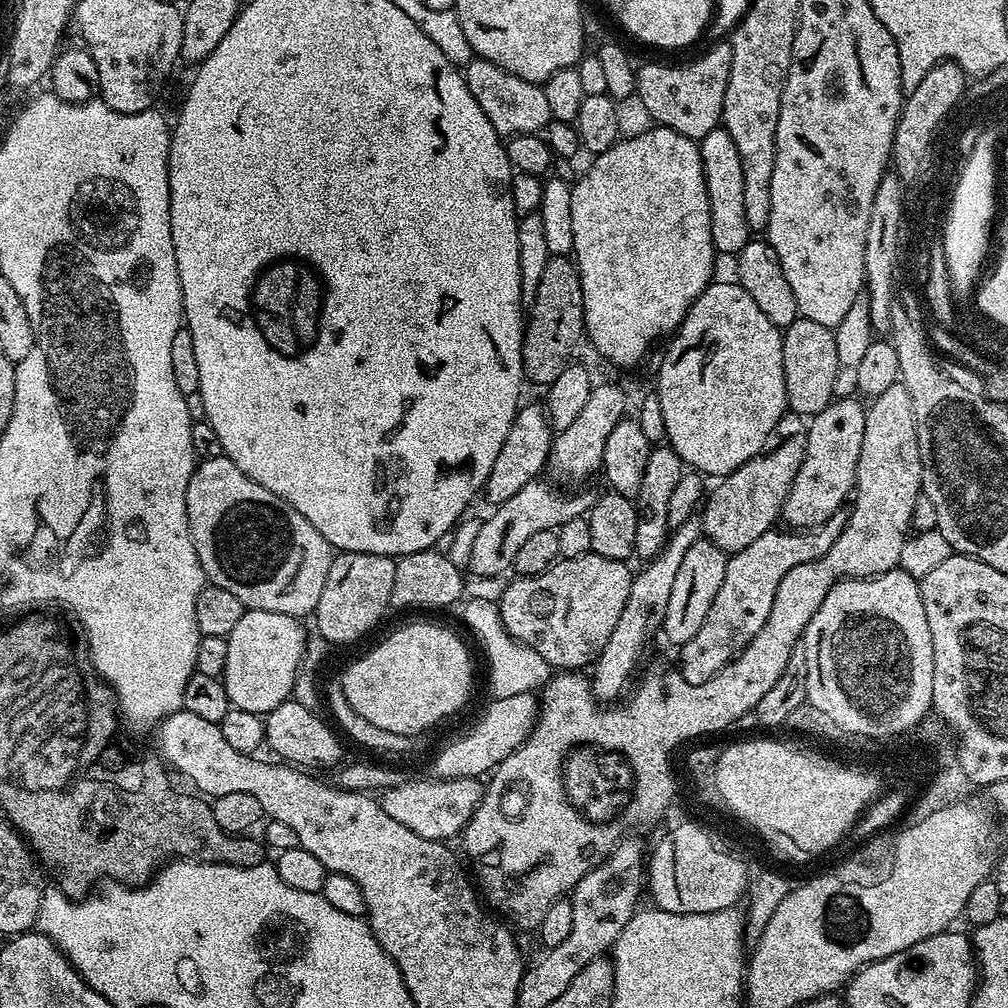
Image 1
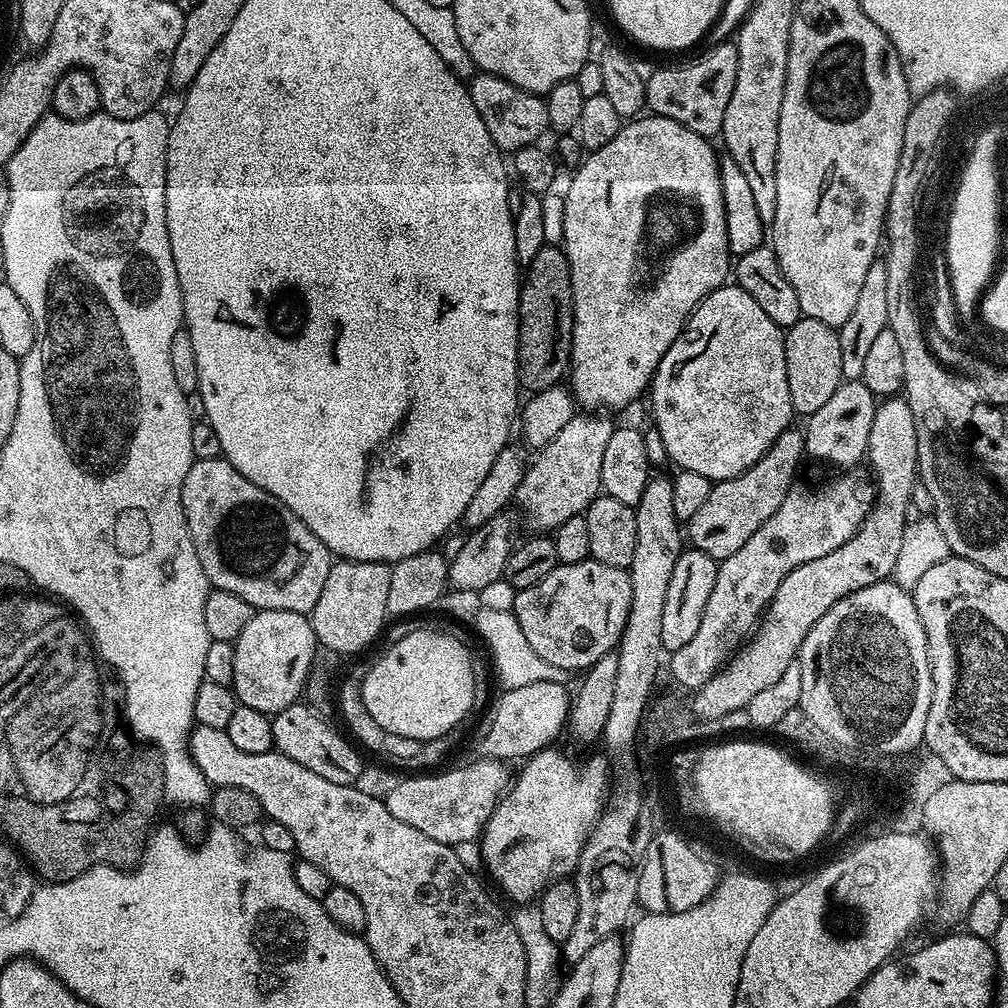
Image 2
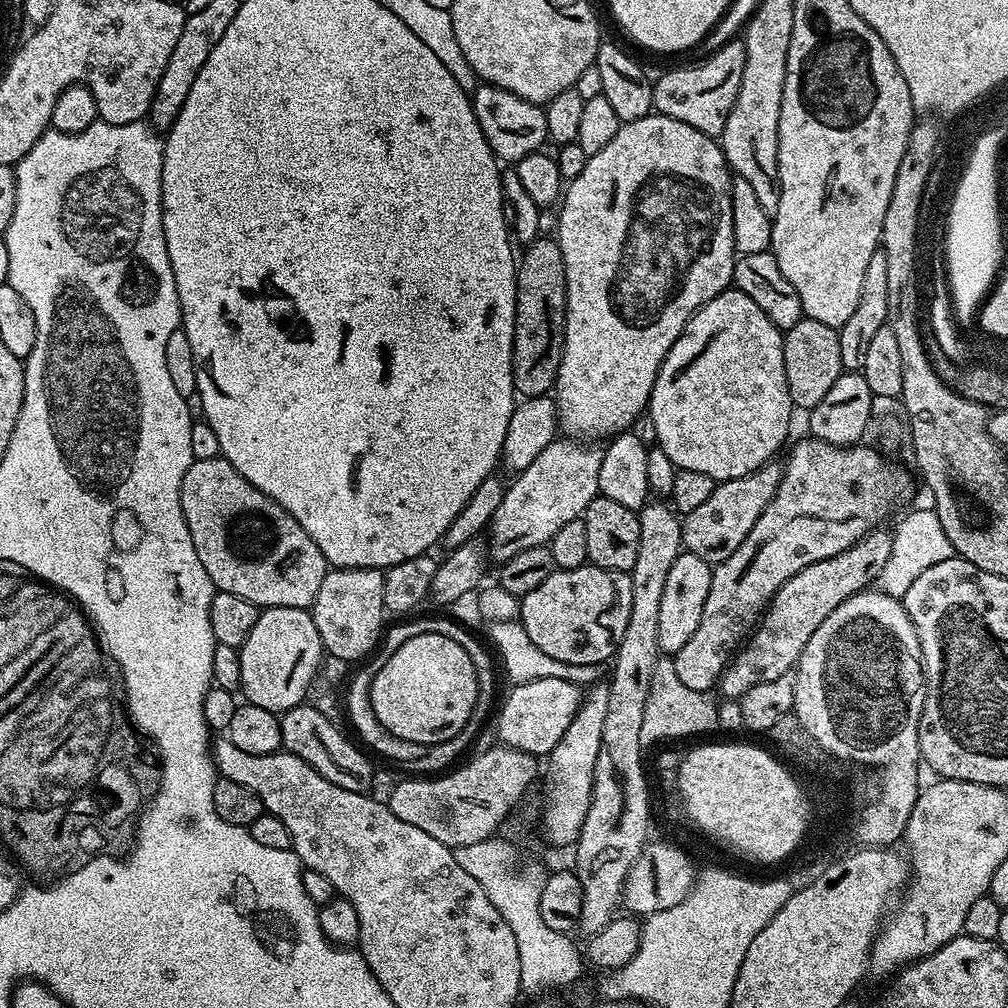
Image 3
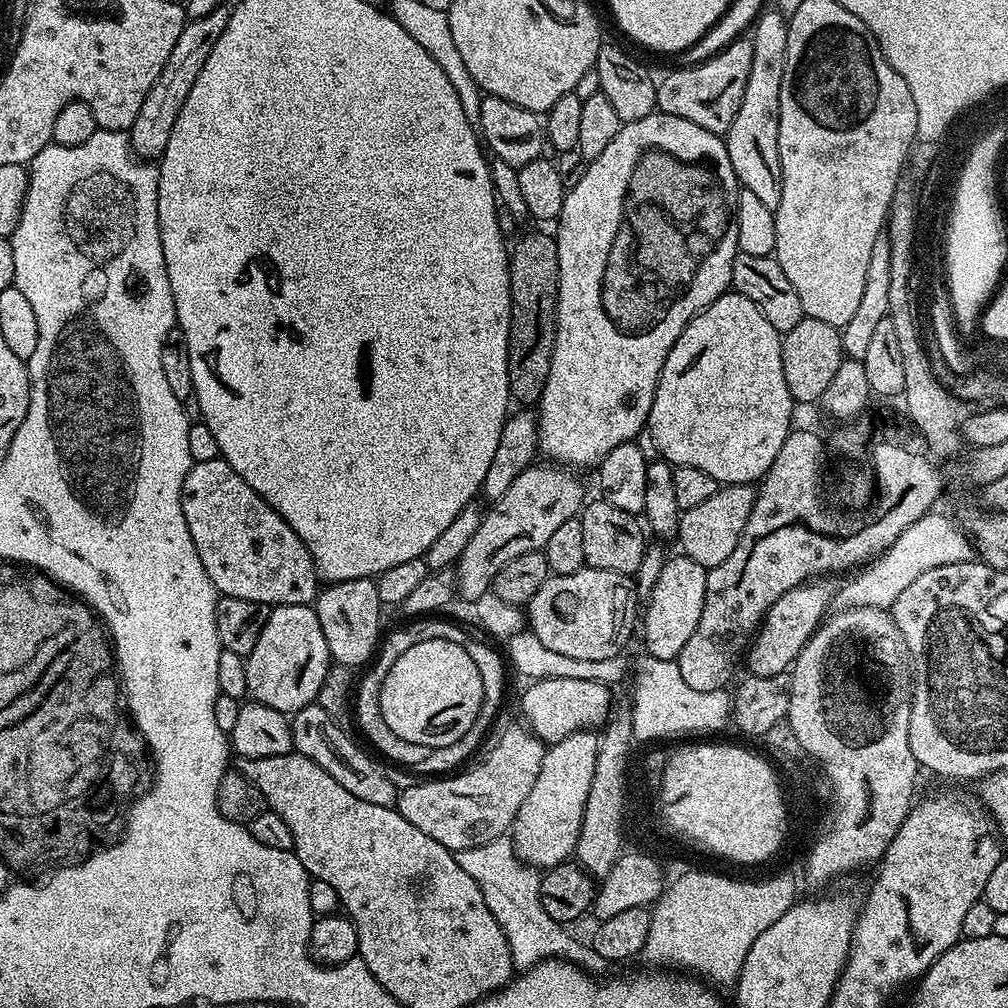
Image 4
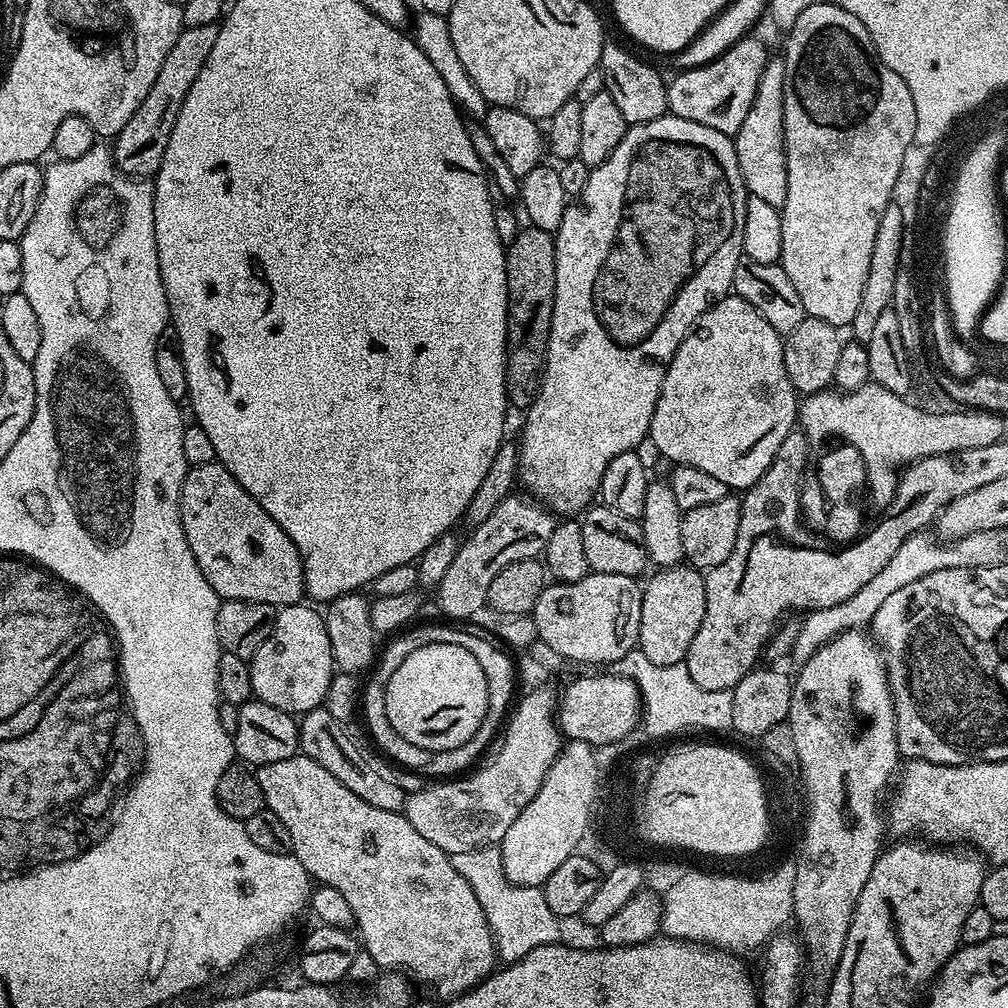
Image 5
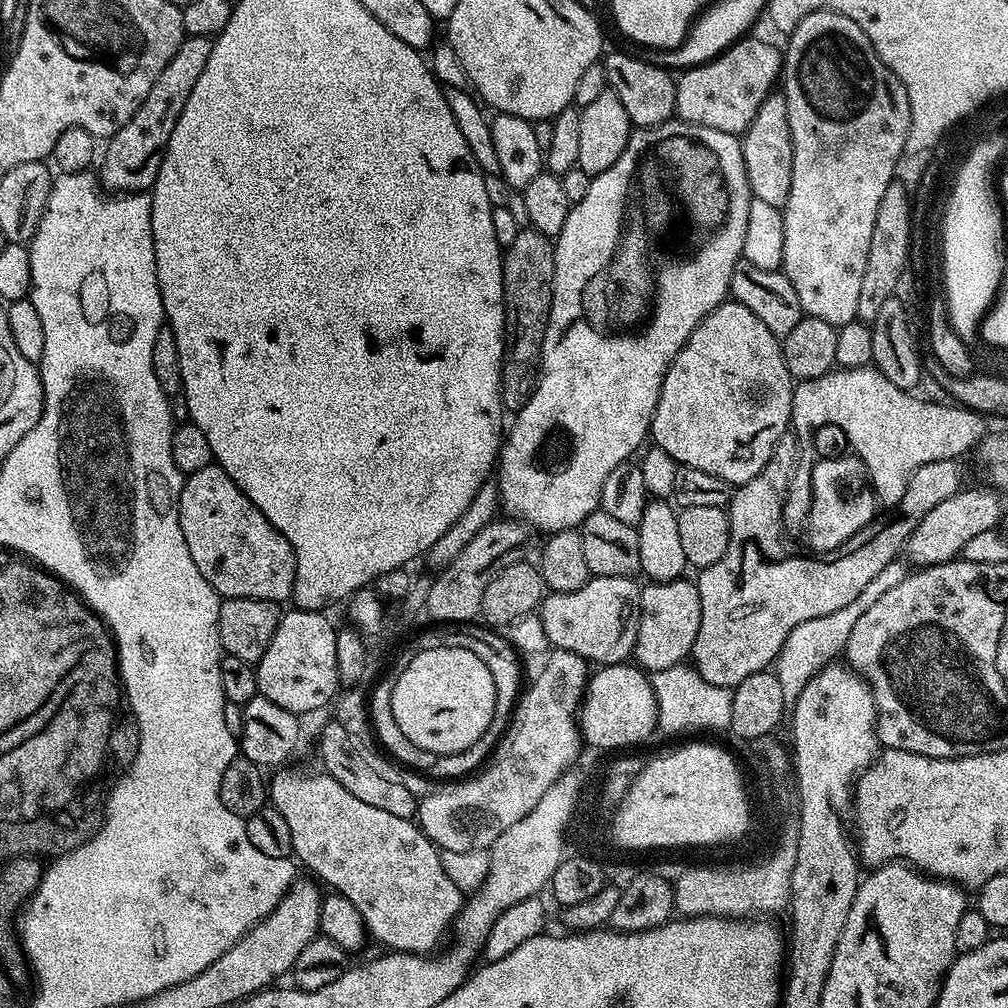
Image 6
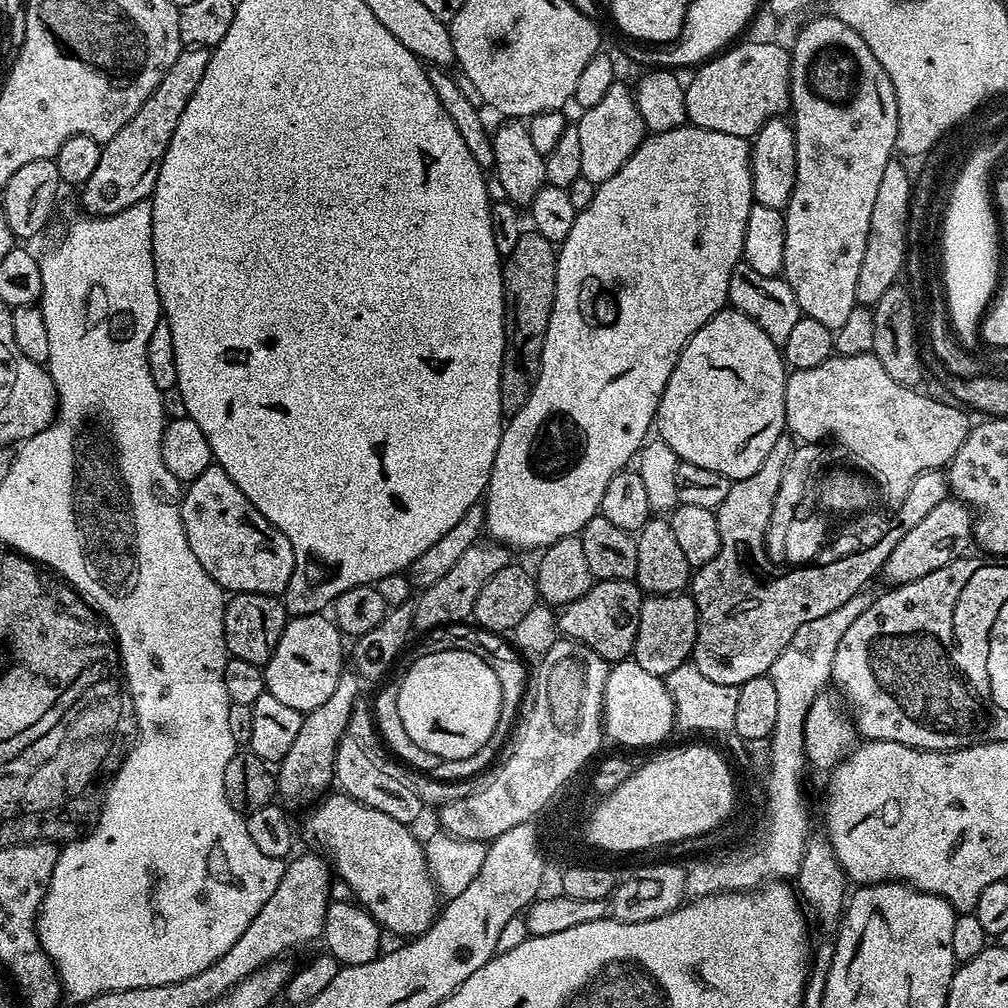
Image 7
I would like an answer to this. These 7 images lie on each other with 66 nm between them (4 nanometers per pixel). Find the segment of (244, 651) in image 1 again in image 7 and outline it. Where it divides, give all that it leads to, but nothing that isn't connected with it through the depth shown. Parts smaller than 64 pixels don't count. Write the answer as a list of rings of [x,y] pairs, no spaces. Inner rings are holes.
[[[324,614],[293,615],[282,630],[282,638],[278,638],[278,646],[274,646],[274,654],[267,664],[263,665],[264,686],[267,692],[274,694],[274,698],[281,700],[285,706],[294,706],[294,710],[302,714],[310,713],[322,706],[322,702],[326,702],[330,694],[334,694],[338,678],[346,668],[346,644],[344,648],[342,633],[335,623],[326,617]]]

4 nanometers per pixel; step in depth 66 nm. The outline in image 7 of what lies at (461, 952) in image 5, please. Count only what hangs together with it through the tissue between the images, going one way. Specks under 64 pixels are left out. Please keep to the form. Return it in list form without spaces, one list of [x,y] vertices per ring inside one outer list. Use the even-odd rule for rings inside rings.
[[[339,790],[325,795],[309,812],[312,813],[304,820],[305,838],[313,840],[317,844],[315,847],[326,854],[335,875],[339,879],[341,876],[345,886],[356,895],[353,896],[355,903],[365,908],[377,924],[387,931],[389,928],[394,935],[404,936],[400,938],[421,936],[438,915],[438,889],[432,883],[432,875],[424,861],[424,844],[416,841],[413,829],[387,814],[381,814],[379,810],[370,810],[370,806],[345,796]]]

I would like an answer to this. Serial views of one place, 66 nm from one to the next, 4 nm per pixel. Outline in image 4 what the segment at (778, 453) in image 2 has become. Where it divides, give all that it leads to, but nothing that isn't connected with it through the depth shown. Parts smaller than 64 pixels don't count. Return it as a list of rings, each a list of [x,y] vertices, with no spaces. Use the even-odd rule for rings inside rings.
[[[751,483],[726,484],[707,502],[694,506],[694,510],[681,512],[680,525],[676,527],[676,536],[680,540],[679,551],[694,558],[694,562],[703,568],[722,566],[722,562],[734,554],[738,538],[742,538],[742,530],[746,530],[746,522],[750,522],[750,510],[754,510],[755,501],[756,488]]]

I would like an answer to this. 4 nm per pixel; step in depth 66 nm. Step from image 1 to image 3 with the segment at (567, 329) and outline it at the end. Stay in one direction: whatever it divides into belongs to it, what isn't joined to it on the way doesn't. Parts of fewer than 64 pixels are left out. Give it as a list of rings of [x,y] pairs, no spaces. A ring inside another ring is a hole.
[[[538,238],[519,253],[516,265],[516,317],[512,343],[512,384],[521,397],[546,396],[556,387],[564,349],[566,266],[555,239]]]

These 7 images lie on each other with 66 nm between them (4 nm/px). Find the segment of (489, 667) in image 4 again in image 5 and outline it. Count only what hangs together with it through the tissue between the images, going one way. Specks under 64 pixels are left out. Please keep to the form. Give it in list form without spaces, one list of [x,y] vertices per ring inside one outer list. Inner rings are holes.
[[[448,622],[443,623],[417,623],[415,626],[405,627],[403,631],[389,639],[392,641],[385,648],[383,645],[382,651],[367,677],[367,679],[369,678],[368,685],[365,683],[362,688],[362,720],[366,725],[368,736],[373,741],[384,740],[384,736],[388,736],[388,731],[392,729],[390,718],[386,718],[386,686],[390,682],[390,678],[394,678],[394,670],[398,670],[398,666],[402,666],[402,662],[406,662],[406,658],[414,650],[431,644],[462,646],[466,650],[470,650],[470,654],[474,654],[474,658],[478,658],[478,666],[482,666],[482,670],[486,674],[486,686],[492,684],[492,696],[496,696],[496,720],[505,723],[506,717],[513,707],[514,697],[517,695],[516,668],[512,665],[511,658],[507,656],[509,653],[495,639],[489,638],[487,635],[479,634],[480,636],[475,636],[474,633],[467,632],[464,626],[453,626]],[[512,695],[514,695],[513,700]]]

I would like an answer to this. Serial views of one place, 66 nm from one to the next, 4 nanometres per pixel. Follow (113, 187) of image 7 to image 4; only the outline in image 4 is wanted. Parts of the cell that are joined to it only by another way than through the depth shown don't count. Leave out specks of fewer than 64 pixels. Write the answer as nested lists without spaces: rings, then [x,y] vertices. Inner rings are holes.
[[[216,7],[210,14],[197,20],[189,19],[185,23],[182,34],[178,34],[178,42],[170,58],[166,58],[166,66],[162,66],[162,74],[150,86],[150,94],[146,94],[146,102],[142,102],[142,110],[138,110],[138,118],[134,118],[130,129],[132,151],[142,160],[155,161],[164,155],[166,142],[170,142],[170,130],[174,130],[174,122],[178,122],[178,113],[182,111],[182,102],[186,102],[186,94],[190,94],[190,86],[194,86],[198,74],[202,74],[202,66],[206,66],[206,58],[210,58],[210,50],[214,50],[214,42],[222,38],[222,30],[226,30],[229,9]]]

